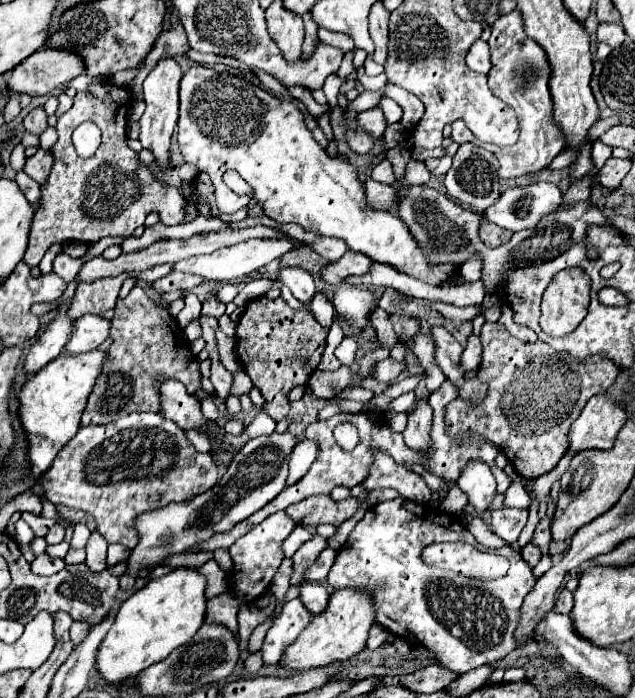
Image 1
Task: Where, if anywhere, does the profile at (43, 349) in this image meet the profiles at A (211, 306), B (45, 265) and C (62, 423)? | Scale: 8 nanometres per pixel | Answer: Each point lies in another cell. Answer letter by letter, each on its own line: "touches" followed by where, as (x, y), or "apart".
A: apart
B: apart
C: touches (45, 365)

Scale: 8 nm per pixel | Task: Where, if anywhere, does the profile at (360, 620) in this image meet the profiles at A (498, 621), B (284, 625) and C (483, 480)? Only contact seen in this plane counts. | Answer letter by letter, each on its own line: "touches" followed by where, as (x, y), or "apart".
A: touches (362, 592)
B: touches (295, 639)
C: apart

